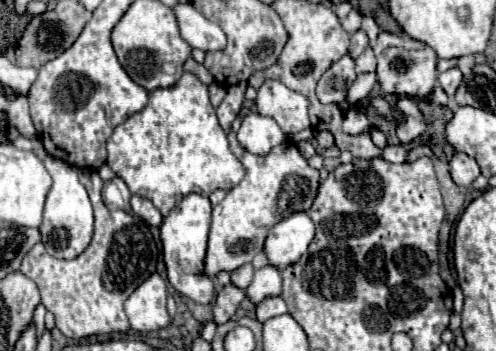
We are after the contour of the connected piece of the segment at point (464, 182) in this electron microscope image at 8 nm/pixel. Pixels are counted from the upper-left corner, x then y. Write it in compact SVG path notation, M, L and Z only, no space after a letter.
M456 152L450 160L450 176L460 188L468 188L480 176L480 166L470 156Z

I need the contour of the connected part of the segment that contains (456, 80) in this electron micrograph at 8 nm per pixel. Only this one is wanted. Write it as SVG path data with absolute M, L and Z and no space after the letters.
M450 68L450 70L446 70L446 72L442 72L438 76L438 82L444 88L444 92L448 94L448 98L452 100L456 90L458 90L458 86L462 84L462 72L458 68Z

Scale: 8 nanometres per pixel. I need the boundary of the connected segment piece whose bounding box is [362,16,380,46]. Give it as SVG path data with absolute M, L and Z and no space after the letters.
M364 16L362 18L362 30L368 34L368 38L370 38L370 42L372 42L372 46L374 46L374 42L376 42L376 36L378 36L378 24L374 22L374 18L370 18L370 16Z

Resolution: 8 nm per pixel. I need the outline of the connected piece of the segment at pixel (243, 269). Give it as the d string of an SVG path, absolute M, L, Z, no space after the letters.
M244 264L244 266L240 266L238 270L232 272L232 284L244 290L244 288L248 288L248 284L252 282L252 276L254 276L252 264Z

